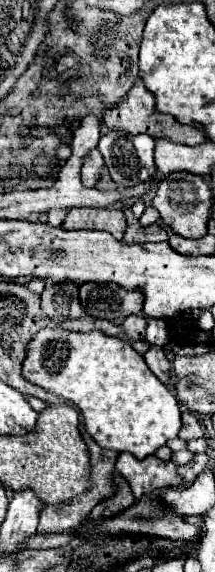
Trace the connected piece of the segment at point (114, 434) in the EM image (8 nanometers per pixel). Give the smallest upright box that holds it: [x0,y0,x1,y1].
[22,328,180,460]

